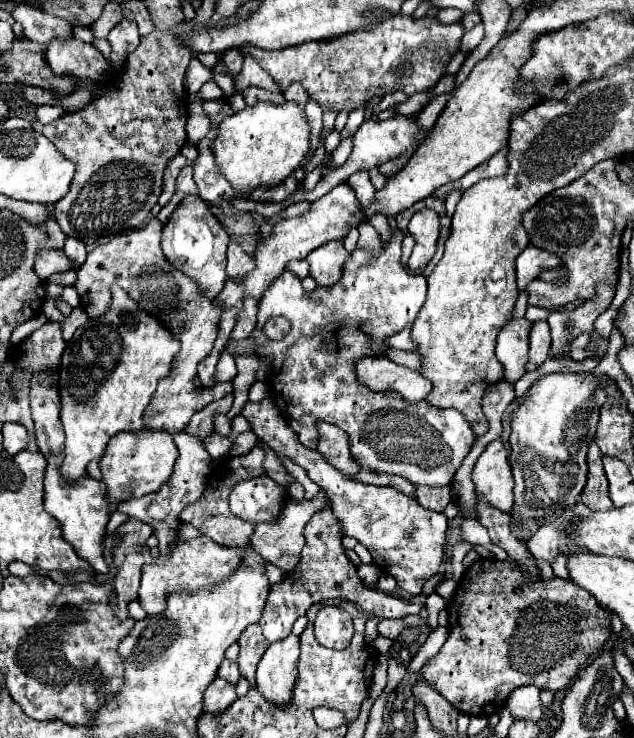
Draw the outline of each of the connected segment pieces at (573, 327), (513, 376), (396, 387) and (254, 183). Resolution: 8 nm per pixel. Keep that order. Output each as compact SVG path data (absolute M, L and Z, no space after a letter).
M601 285L597 289L601 297L595 297L593 301L585 301L583 305L575 307L573 311L553 311L547 319L553 335L553 345L551 345L551 357L557 357L563 347L575 339L579 333L589 333L593 329L595 319L609 307L613 299L613 291L607 285Z
M511 319L499 331L499 337L497 337L495 355L503 363L505 377L513 383L525 373L527 349L529 349L529 329L531 329L531 321Z
M383 355L361 357L355 361L357 381L373 391L397 391L407 401L421 401L431 391L431 383L417 371L395 365Z
M259 101L227 117L227 121L219 125L219 137L211 143L211 149L221 173L239 193L255 187L273 187L299 169L311 151L309 123L305 111L295 101L281 105Z

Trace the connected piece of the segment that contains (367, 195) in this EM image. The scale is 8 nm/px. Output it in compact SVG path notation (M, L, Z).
M365 171L353 173L353 175L347 179L347 183L355 189L355 193L357 193L357 197L359 197L359 201L361 201L363 207L369 207L369 205L375 201L375 187L373 187L373 183L369 181L369 173L365 173Z

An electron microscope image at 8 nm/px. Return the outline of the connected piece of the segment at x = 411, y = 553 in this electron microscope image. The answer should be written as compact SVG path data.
M263 399L261 403L249 401L243 407L241 415L251 423L255 435L261 441L265 441L279 455L287 455L295 463L299 463L309 473L309 477L333 497L331 511L333 517L339 521L343 535L353 537L361 545L365 545L373 557L373 563L379 565L385 573L393 575L399 587L403 587L411 595L419 595L423 585L433 575L437 575L443 559L443 545L447 533L445 513L423 509L413 497L407 497L397 489L365 485L341 475L337 469L333 469L333 465L327 463L327 459L321 457L319 451L299 443L297 433L281 417L273 399Z

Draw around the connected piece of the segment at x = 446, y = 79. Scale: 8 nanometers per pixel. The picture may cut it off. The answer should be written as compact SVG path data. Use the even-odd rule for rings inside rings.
M443 75L443 77L439 79L439 83L431 89L431 95L435 97L435 95L439 95L439 93L451 91L451 89L453 89L453 79L455 79L455 75Z

